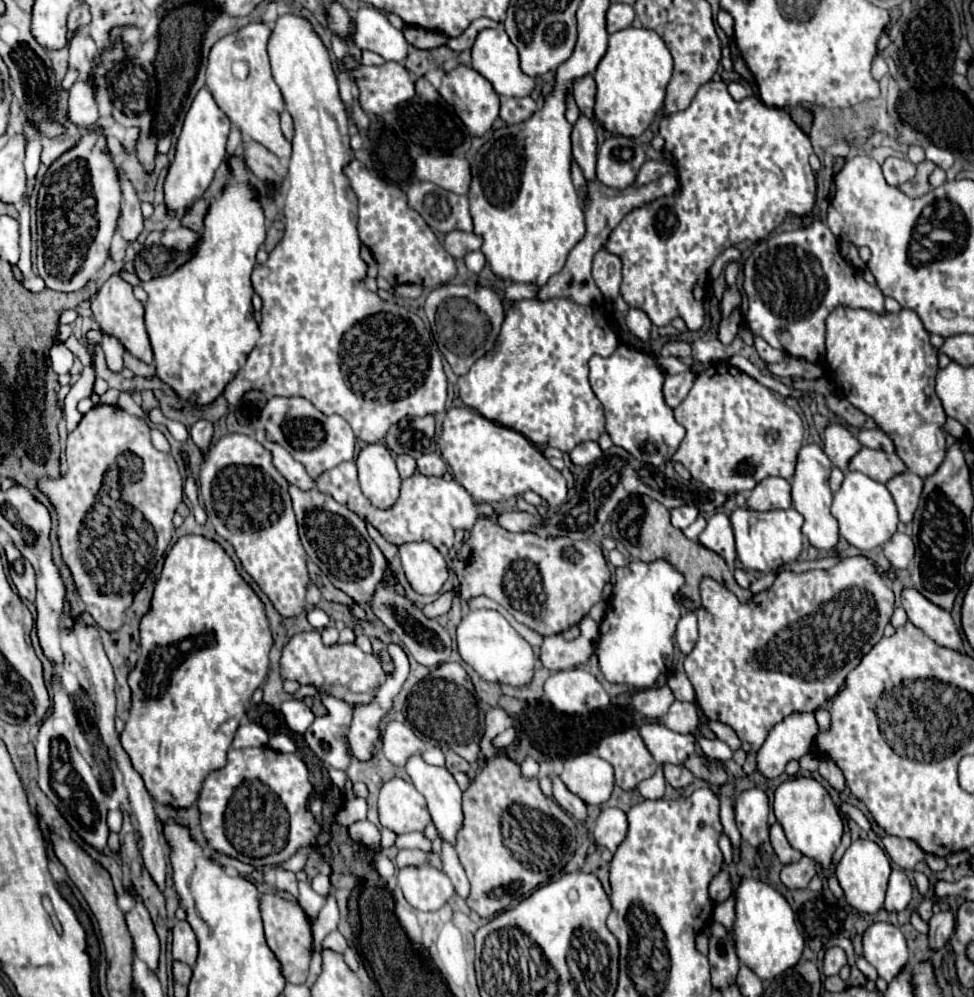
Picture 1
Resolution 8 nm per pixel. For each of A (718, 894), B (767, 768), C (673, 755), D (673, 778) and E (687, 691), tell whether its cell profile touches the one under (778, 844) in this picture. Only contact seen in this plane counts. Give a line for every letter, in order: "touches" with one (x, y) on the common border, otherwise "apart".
A: apart
B: apart
C: apart
D: apart
E: apart

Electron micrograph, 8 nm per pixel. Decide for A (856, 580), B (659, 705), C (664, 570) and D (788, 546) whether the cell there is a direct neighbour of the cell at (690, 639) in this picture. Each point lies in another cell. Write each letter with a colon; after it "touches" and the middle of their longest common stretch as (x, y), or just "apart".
A: touches (697, 634)
B: apart
C: touches (675, 632)
D: apart

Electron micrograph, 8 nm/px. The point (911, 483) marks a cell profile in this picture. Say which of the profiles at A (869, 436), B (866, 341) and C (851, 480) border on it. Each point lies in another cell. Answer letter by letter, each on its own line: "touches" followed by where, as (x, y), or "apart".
A: apart
B: touches (916, 474)
C: touches (893, 501)

